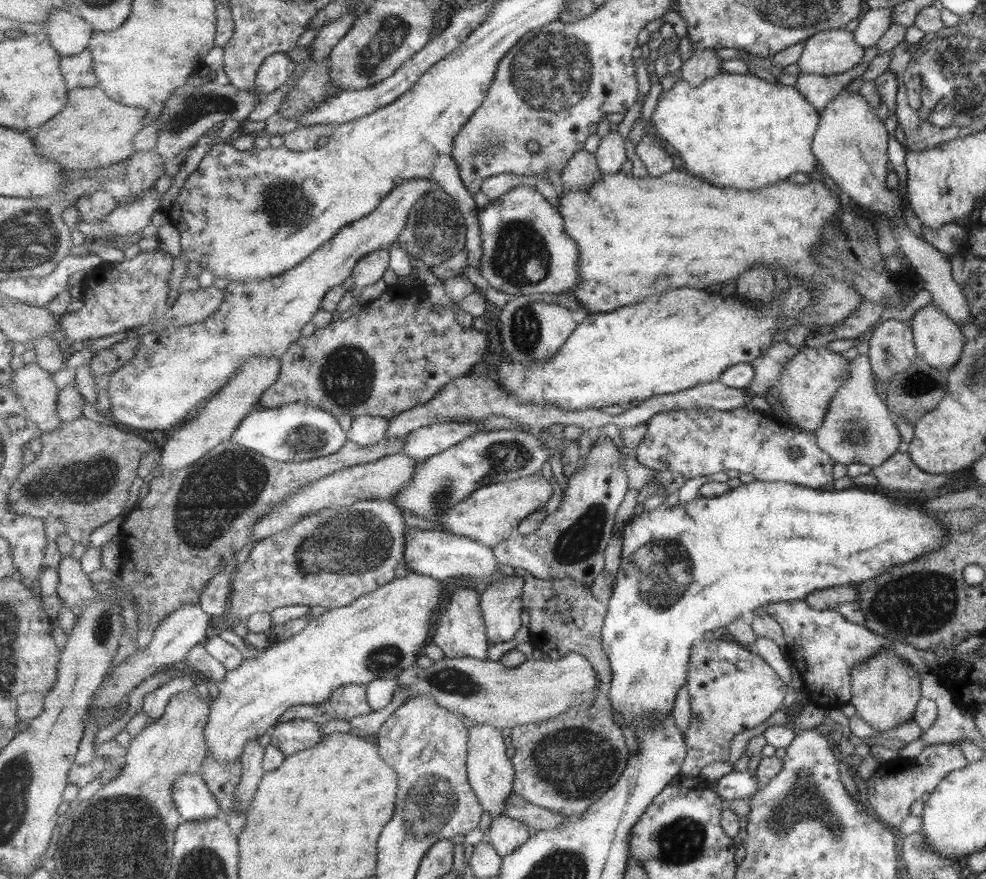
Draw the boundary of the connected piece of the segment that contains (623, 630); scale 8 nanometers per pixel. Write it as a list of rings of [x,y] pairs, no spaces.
[[[755,479],[748,484],[730,488],[727,494],[718,497],[697,496],[692,501],[680,503],[674,507],[659,505],[653,511],[643,511],[633,517],[626,525],[623,532],[623,558],[616,574],[616,585],[611,600],[607,602],[608,613],[602,630],[602,641],[605,652],[612,664],[612,682],[606,691],[612,700],[614,713],[618,721],[627,720],[639,730],[638,726],[645,721],[659,721],[662,723],[669,715],[673,715],[677,700],[677,693],[688,684],[690,657],[697,645],[704,644],[705,634],[717,628],[723,628],[739,618],[748,618],[749,614],[759,607],[765,607],[770,602],[783,602],[804,599],[810,592],[831,588],[832,586],[855,585],[867,578],[875,578],[886,568],[905,564],[916,560],[922,554],[933,552],[938,546],[946,542],[947,534],[943,525],[920,506],[919,500],[913,503],[903,503],[884,494],[868,490],[848,488],[838,491],[820,491],[799,485],[792,485],[781,481],[767,482]]]

